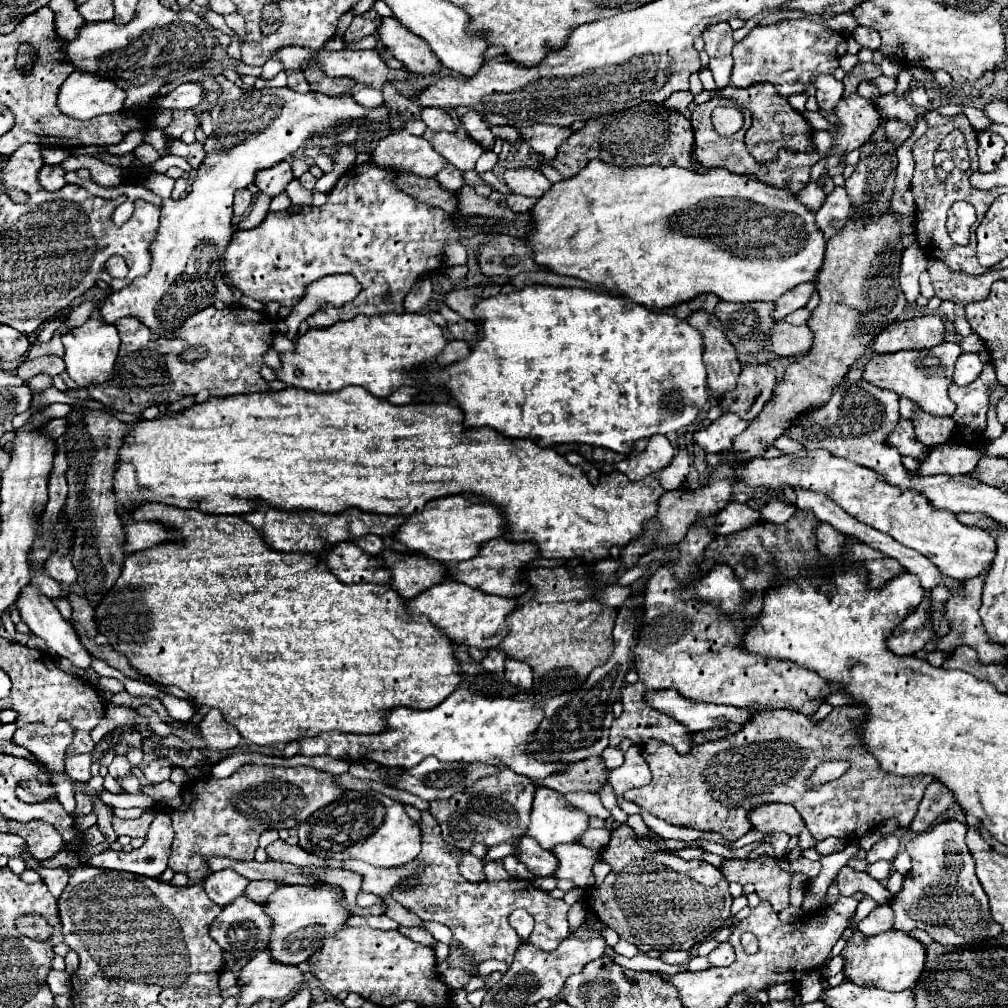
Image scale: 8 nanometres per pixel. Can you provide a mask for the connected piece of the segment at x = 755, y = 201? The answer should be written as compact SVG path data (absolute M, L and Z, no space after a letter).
M594 159L578 175L564 179L560 183L554 183L552 189L548 193L544 193L530 211L532 211L532 219L534 219L534 231L530 233L528 243L534 249L534 261L538 265L542 265L558 275L570 275L570 277L578 277L578 279L594 283L594 285L604 285L610 289L612 295L624 295L630 301L640 303L644 307L652 307L652 309L666 309L672 305L680 305L680 303L690 301L690 299L704 295L704 293L712 293L720 301L728 301L728 303L748 303L748 301L774 303L788 289L792 289L800 283L810 283L816 279L816 275L822 267L824 249L826 249L824 233L816 227L814 211L806 209L806 205L802 205L796 199L796 195L788 189L788 185L784 189L780 189L774 185L766 185L754 177L748 177L748 175L730 173L728 169L722 169L722 167L692 171L692 169L682 169L682 167L674 167L674 165L670 165L670 167L660 167L660 165L646 165L644 167L642 165L642 167L624 169L624 167L606 165L598 159Z

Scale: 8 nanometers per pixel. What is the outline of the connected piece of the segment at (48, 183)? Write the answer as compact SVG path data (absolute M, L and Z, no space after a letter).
M44 165L38 179L42 183L42 187L46 191L58 191L66 185L66 179L64 179L64 169L60 165Z

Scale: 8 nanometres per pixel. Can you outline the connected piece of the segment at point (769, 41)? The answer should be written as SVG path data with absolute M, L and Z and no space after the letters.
M788 19L768 27L758 25L734 45L732 83L736 87L748 87L768 81L782 97L790 97L796 95L796 85L808 85L816 75L833 74L842 55L846 55L846 37L810 19Z

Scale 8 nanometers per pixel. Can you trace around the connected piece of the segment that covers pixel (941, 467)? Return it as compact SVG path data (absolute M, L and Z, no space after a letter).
M944 443L932 448L930 455L914 471L914 475L966 475L976 469L982 451L972 445Z

